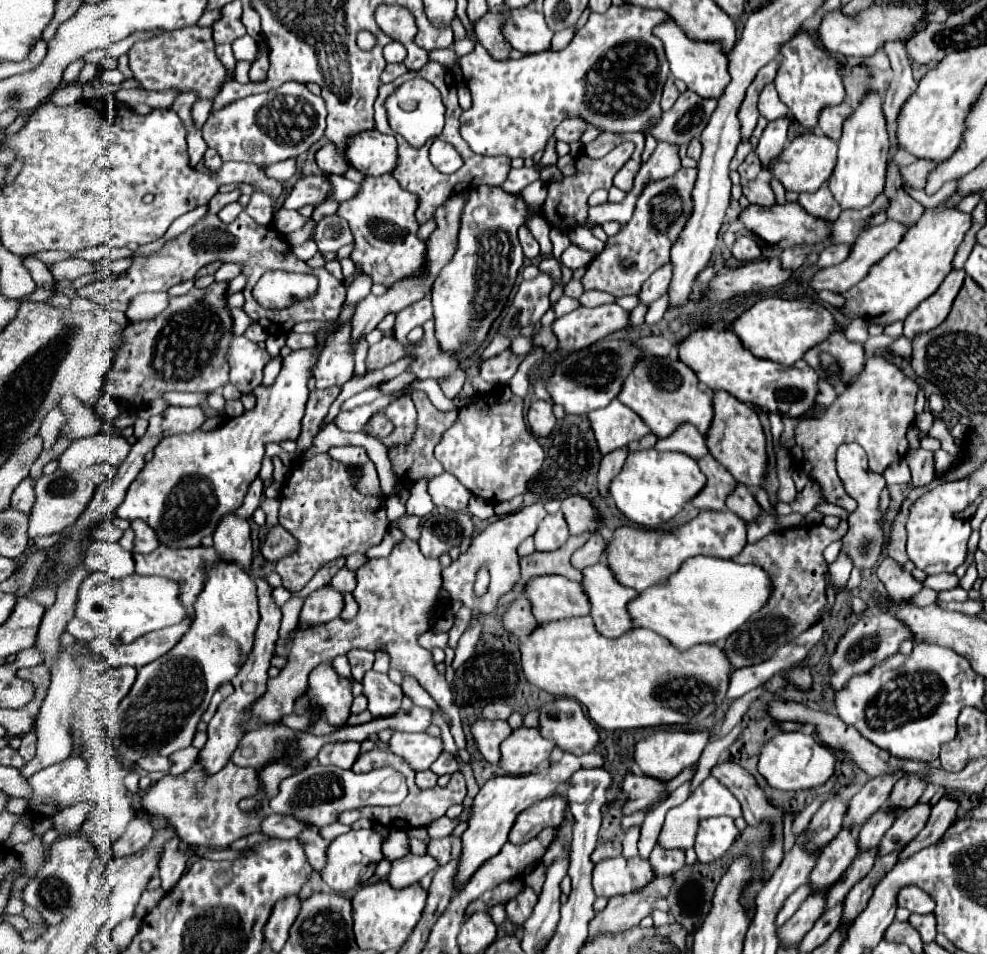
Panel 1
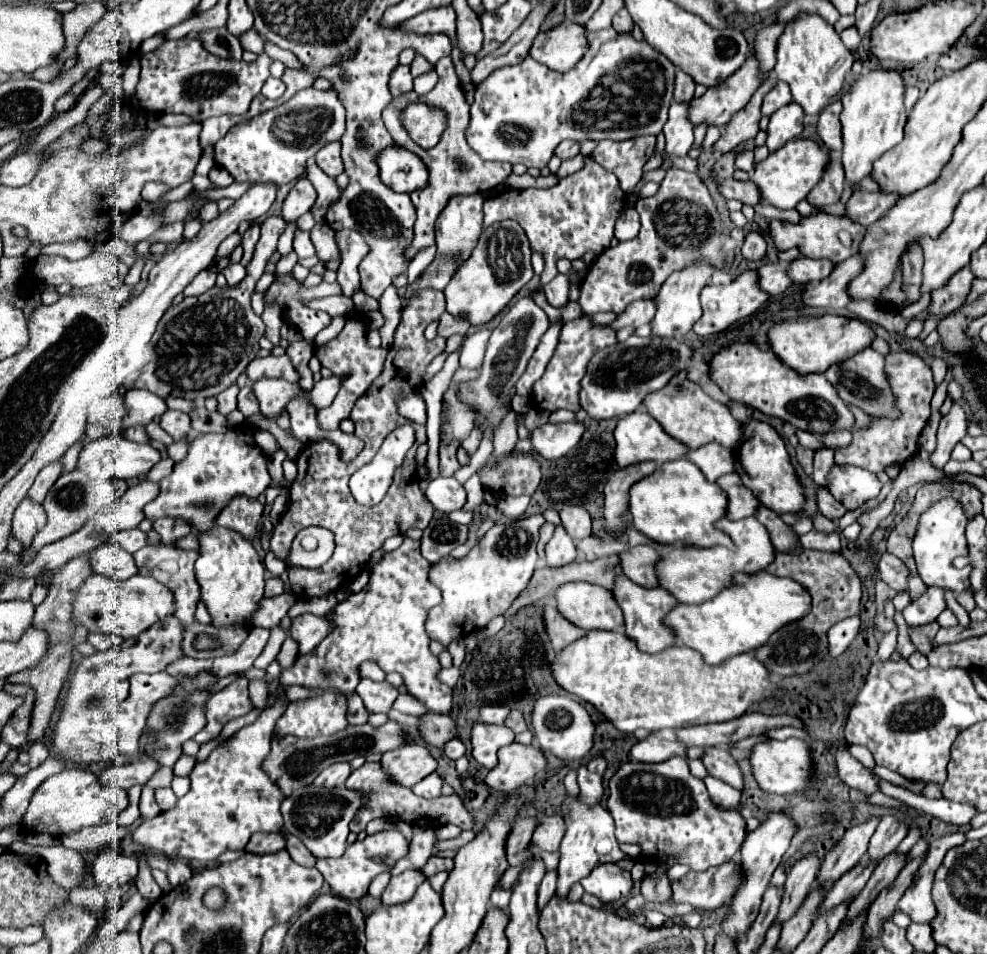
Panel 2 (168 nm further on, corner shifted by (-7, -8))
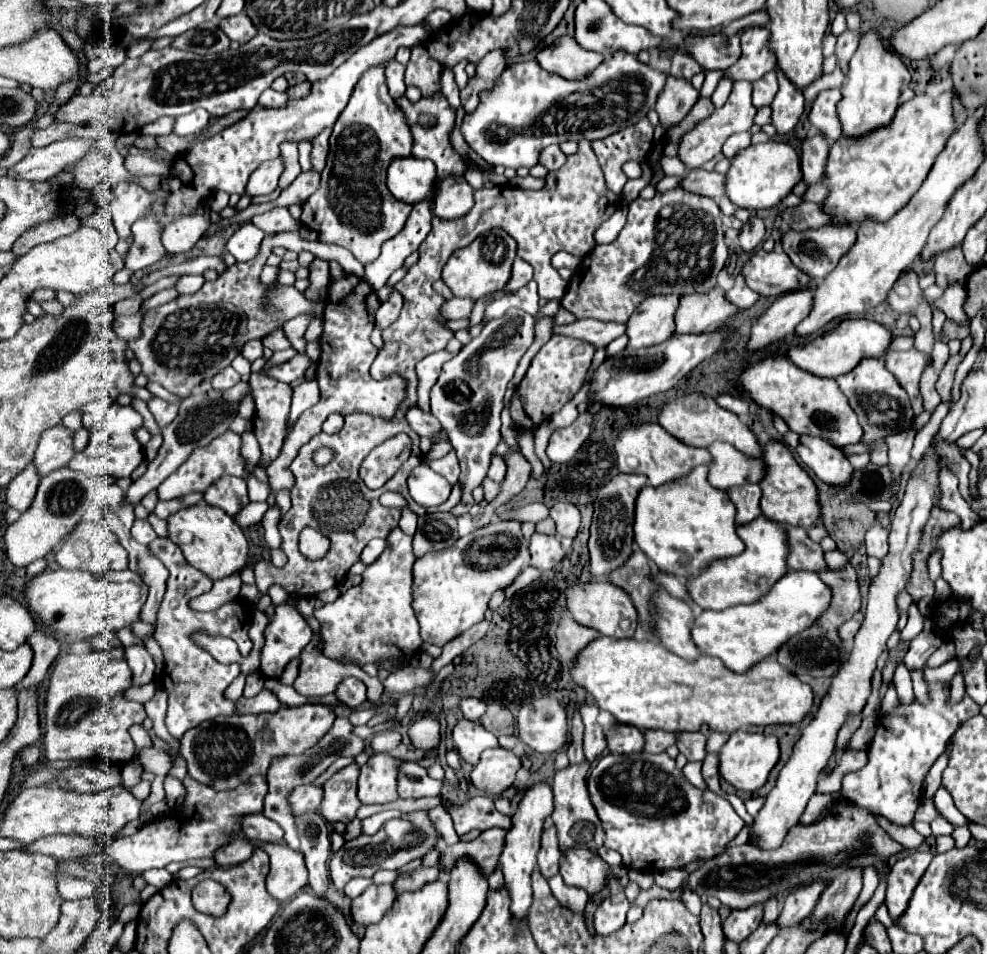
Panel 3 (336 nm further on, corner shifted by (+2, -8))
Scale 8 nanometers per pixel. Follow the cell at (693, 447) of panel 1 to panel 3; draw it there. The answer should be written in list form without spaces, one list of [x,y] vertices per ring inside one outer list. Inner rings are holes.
[[[711,443],[705,447],[711,455],[709,467],[709,483],[717,489],[727,489],[731,485],[743,485],[743,483],[757,483],[763,475],[763,463],[755,457],[741,455],[733,445],[729,443]]]

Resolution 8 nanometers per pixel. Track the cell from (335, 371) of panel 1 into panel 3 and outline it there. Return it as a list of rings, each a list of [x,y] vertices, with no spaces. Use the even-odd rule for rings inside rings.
[[[251,373],[249,389],[255,401],[253,433],[261,447],[261,461],[269,465],[277,455],[285,439],[285,421],[291,405],[291,385],[271,379],[263,373]]]

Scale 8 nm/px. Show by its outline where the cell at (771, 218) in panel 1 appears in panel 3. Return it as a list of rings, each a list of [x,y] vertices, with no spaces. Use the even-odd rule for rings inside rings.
[[[841,221],[841,223],[835,223],[835,225],[829,223],[825,227],[807,229],[807,231],[787,229],[787,231],[783,231],[781,245],[783,245],[783,251],[789,255],[789,259],[797,267],[801,267],[801,271],[809,273],[809,277],[813,277],[815,281],[821,281],[835,269],[841,255],[845,255],[845,251],[849,251],[849,247],[855,243],[855,239],[857,239],[855,227],[851,223]]]

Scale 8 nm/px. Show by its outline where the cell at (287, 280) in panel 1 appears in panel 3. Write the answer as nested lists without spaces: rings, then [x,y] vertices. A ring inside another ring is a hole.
[[[297,231],[265,235],[259,253],[251,261],[231,265],[223,275],[217,277],[217,281],[205,281],[205,285],[195,295],[179,295],[177,299],[147,311],[141,339],[133,341],[129,347],[135,353],[135,359],[141,363],[141,373],[151,383],[159,383],[179,397],[189,397],[199,383],[227,369],[231,361],[241,353],[245,341],[263,339],[275,327],[281,327],[287,319],[293,319],[303,313],[323,318],[325,304],[311,304],[295,287],[275,285],[269,289],[259,283],[261,269],[267,257],[271,255],[273,247],[285,247],[287,251],[295,253],[311,251],[315,257],[327,261],[335,259],[343,265],[347,273],[359,279],[363,277],[363,265],[339,245],[307,241]],[[263,297],[269,297],[271,301],[267,311],[261,309]]]

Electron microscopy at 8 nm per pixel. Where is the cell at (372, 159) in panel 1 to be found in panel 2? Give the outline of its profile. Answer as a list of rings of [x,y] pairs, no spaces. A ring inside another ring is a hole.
[[[398,145],[386,147],[378,155],[378,167],[382,183],[396,193],[420,191],[428,183],[428,167],[422,159]]]

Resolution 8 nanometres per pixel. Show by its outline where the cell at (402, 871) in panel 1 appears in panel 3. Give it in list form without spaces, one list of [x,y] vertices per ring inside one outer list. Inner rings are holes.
[[[369,885],[363,895],[353,899],[353,919],[357,923],[369,925],[381,921],[385,911],[393,907],[393,901],[397,899],[397,891],[393,885]]]

